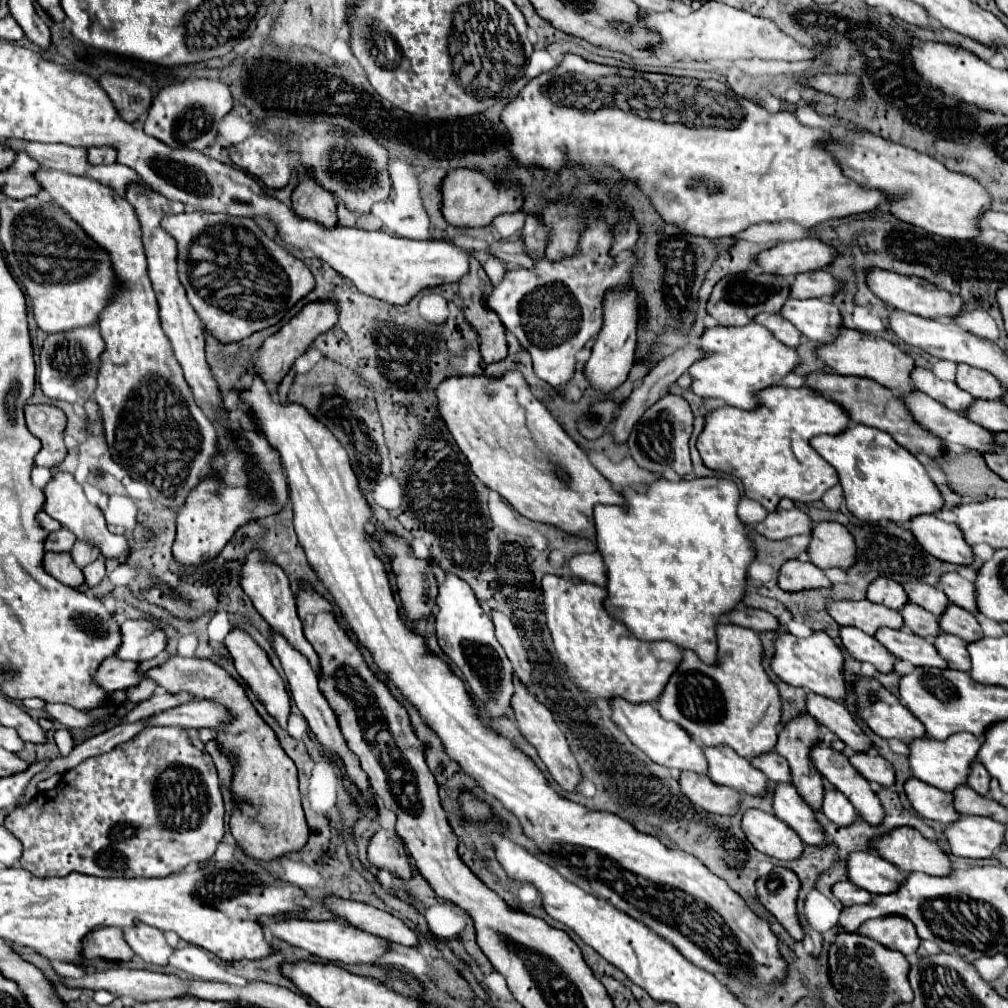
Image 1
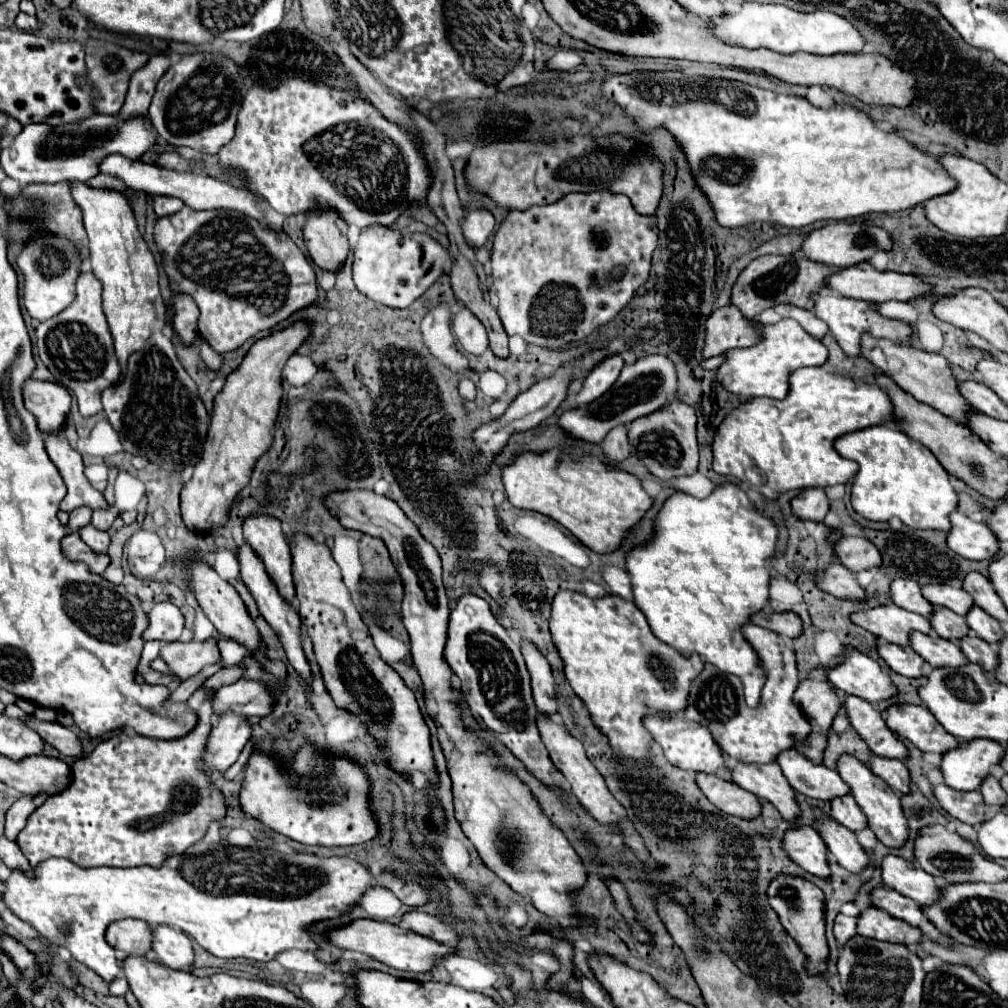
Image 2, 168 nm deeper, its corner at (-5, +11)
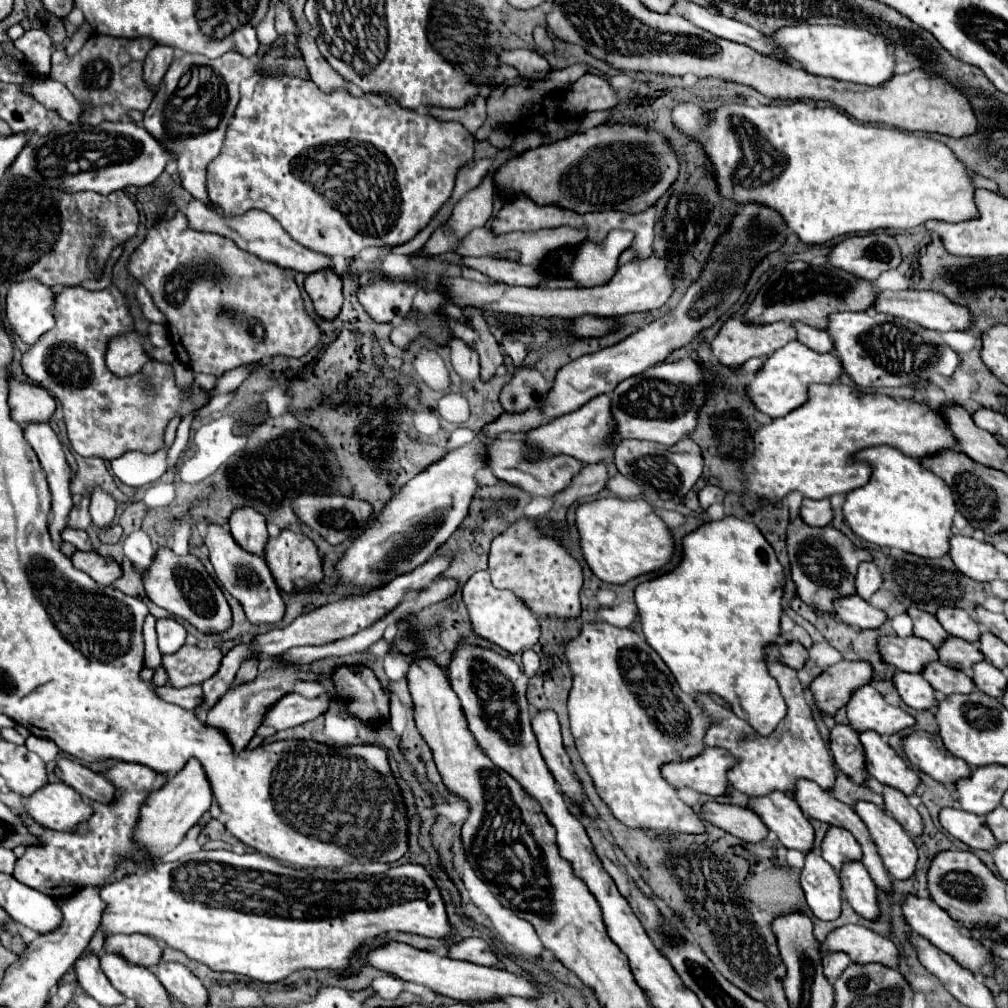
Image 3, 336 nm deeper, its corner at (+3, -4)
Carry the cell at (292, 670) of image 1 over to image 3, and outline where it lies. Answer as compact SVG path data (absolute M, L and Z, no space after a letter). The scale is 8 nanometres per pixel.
M207 524L205 534L203 534L203 542L209 550L209 560L215 568L219 582L227 588L227 592L231 596L235 596L243 604L247 618L253 624L277 624L277 622L281 622L281 618L285 614L285 602L279 594L279 586L273 580L265 560L261 556L245 552L235 542L231 532L225 526L219 526L219 524Z

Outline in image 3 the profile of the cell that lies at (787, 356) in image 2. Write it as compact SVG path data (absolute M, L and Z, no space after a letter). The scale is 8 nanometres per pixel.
M793 340L791 344L777 350L773 356L769 356L765 360L763 368L755 374L747 392L749 392L751 400L755 400L757 410L761 410L763 414L767 414L771 418L781 418L781 416L787 416L791 410L799 408L801 404L805 404L809 384L813 384L813 382L831 384L831 382L839 380L841 374L843 374L843 364L841 364L839 356L817 354L811 348L807 348L805 344Z

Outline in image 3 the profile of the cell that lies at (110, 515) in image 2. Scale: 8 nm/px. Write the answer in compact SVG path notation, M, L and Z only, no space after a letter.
M95 488L93 494L91 494L91 506L89 506L89 512L91 512L91 518L93 518L93 524L99 526L99 528L105 528L111 524L111 520L115 518L115 510L117 510L117 502L111 494L107 494L103 488Z

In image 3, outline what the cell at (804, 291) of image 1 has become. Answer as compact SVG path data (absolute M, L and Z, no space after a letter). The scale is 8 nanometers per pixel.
M881 290L877 296L877 302L873 306L877 312L883 314L891 314L897 318L905 318L905 320L915 320L917 324L921 324L923 328L929 330L941 330L941 332L955 332L955 330L967 330L971 328L971 312L965 306L959 306L955 302L951 302L949 298L945 298L939 292L931 292L931 290L903 290L903 292L891 292L891 290Z

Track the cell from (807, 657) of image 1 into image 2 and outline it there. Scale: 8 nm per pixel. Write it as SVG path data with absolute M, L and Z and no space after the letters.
M847 645L835 655L837 665L825 669L829 683L849 695L863 697L869 703L877 703L897 693L893 681L879 667L875 659L861 653L853 645Z

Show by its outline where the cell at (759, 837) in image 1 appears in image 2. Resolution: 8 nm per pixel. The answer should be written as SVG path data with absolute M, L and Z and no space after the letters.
M791 827L783 833L783 851L801 865L805 871L817 875L817 877L829 877L829 867L827 867L827 847L819 833L809 827Z

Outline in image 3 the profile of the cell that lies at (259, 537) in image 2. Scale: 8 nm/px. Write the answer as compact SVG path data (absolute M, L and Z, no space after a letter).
M235 508L229 516L229 528L233 538L249 552L263 556L263 548L267 544L267 526L265 516L255 508Z

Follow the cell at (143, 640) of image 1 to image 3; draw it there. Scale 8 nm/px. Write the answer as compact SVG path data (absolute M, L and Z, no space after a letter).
M173 618L157 620L157 634L159 634L159 650L161 654L173 654L177 652L187 638L187 630L183 624L179 624Z

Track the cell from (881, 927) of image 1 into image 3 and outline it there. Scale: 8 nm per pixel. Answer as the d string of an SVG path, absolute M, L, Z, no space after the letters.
M845 924L829 932L827 938L821 942L821 952L845 952L853 964L879 962L891 968L897 968L899 964L899 950L891 940L857 924Z

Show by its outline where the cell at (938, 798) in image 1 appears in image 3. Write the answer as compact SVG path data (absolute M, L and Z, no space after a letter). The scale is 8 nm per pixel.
M943 808L939 820L951 836L965 842L969 848L993 850L999 844L997 838L991 834L985 816L975 816L971 812L955 808Z

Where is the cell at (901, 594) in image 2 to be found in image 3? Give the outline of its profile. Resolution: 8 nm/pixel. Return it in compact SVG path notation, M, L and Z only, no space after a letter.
M911 608L909 616L911 616L913 624L915 624L915 628L913 628L915 636L925 638L925 640L931 642L935 648L943 646L945 640L949 638L949 632L937 622L937 618L935 618L933 614L923 612L923 610L917 610L917 608Z

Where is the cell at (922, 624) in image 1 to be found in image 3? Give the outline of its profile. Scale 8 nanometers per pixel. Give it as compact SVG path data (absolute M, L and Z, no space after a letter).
M951 636L951 638L947 638L947 644L943 644L943 648L939 648L939 660L949 668L969 672L973 668L973 664L985 660L985 656L981 654L977 644Z

